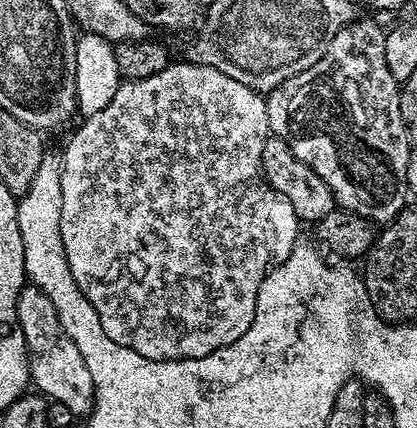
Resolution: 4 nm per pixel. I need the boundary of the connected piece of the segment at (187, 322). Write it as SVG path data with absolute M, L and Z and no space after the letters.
M172 61L168 67L161 69L161 73L153 73L153 77L120 82L117 93L113 93L113 101L109 101L109 105L105 105L105 109L101 109L101 113L86 116L82 120L83 124L72 133L67 148L62 148L61 151L63 157L61 165L61 239L65 245L69 271L73 273L73 281L77 281L77 289L81 289L81 293L85 293L89 305L93 305L93 309L97 309L101 329L105 329L107 336L117 345L125 345L129 349L141 353L141 357L146 359L196 359L197 357L205 357L222 347L233 345L242 337L245 329L249 329L249 325L253 325L253 317L257 309L257 293L261 289L261 281L265 281L265 277L275 264L283 263L285 257L289 257L293 245L300 238L301 221L297 217L297 213L293 213L293 205L289 205L289 201L285 201L285 197L281 197L281 193L277 193L277 189L270 187L267 179L263 176L261 149L265 149L265 141L269 138L271 130L266 98L260 92L241 85L241 81L233 81L233 77L225 77L225 73L221 73L217 69L206 67L200 63L182 62Z

